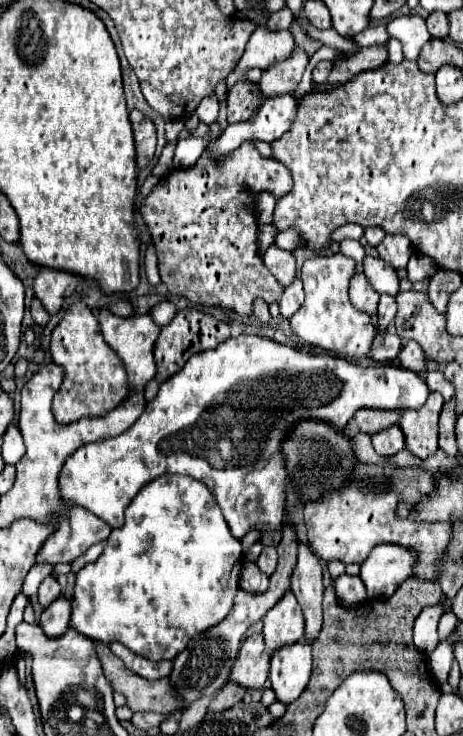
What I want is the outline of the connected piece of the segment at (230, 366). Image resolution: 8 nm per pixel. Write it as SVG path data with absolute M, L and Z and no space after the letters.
M240 334L240 336L232 336L230 340L222 342L218 348L212 348L212 358L190 358L190 362L186 362L186 366L170 376L158 390L156 398L152 402L146 404L142 416L138 418L138 422L134 422L134 426L130 426L130 430L106 438L106 440L98 440L98 442L90 442L80 446L72 456L68 456L62 472L60 472L60 486L64 492L64 498L70 504L78 504L86 510L90 510L92 514L96 514L98 518L102 518L104 522L108 522L112 528L120 528L124 524L124 508L132 502L132 498L138 494L138 490L148 484L150 480L162 476L162 474L186 474L194 480L202 480L208 490L214 494L224 520L232 532L234 538L242 538L246 532L250 530L280 530L282 522L284 522L284 480L286 480L286 470L284 470L284 454L280 452L280 442L286 436L286 432L300 420L300 418L318 418L318 420L326 420L330 424L334 424L336 428L344 428L348 424L348 420L354 416L356 410L360 408L384 408L384 410L408 410L408 408L420 408L426 402L428 396L428 386L426 382L412 370L406 368L396 368L396 366L358 366L358 364L350 364L344 358L334 358L334 356L312 356L312 354L302 354L290 346L278 344L270 338L262 338L262 336L248 336L248 334Z

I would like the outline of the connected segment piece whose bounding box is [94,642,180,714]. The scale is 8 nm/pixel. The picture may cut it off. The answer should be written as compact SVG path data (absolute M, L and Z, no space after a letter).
M94 642L102 670L112 684L114 692L120 692L126 698L126 704L132 712L174 712L180 702L170 688L168 680L146 680L130 672L118 656L114 656L106 642Z

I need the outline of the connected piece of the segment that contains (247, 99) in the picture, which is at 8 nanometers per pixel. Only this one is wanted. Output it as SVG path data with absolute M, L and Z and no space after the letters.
M244 80L240 84L236 84L230 94L228 94L228 124L236 124L236 122L246 122L252 114L252 110L262 102L262 94L260 90L256 94L252 94L250 90L250 82Z

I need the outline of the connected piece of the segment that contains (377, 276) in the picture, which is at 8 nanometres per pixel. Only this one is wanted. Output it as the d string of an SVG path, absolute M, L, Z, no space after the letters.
M366 256L364 258L364 276L368 278L370 286L378 294L392 294L394 296L398 292L396 270L390 264L386 264L382 258Z

